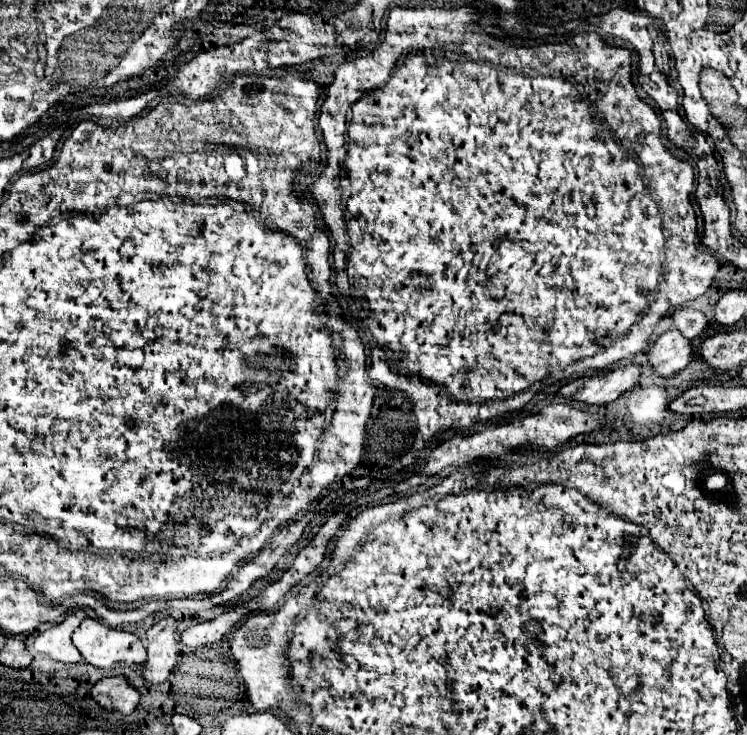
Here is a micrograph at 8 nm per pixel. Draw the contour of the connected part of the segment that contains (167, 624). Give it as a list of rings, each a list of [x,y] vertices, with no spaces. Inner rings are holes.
[[[172,617],[160,619],[144,635],[144,647],[148,653],[146,671],[142,673],[144,683],[160,685],[168,681],[170,673],[178,663],[178,639],[176,639],[178,621]]]

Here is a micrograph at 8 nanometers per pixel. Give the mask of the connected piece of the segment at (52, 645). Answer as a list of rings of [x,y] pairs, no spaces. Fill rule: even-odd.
[[[76,609],[62,623],[58,623],[58,625],[50,627],[48,631],[40,633],[34,639],[34,649],[42,655],[48,655],[54,661],[60,661],[60,663],[78,663],[78,661],[82,661],[82,655],[74,647],[70,637],[72,637],[74,629],[80,625],[80,621],[84,621],[84,619],[86,619],[86,613],[82,609]]]

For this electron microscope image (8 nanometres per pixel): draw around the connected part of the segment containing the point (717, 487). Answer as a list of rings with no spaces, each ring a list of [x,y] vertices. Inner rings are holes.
[[[720,471],[708,473],[708,475],[704,477],[704,487],[706,487],[708,491],[722,491],[726,485],[728,485],[728,479],[726,479],[726,475],[720,473]]]

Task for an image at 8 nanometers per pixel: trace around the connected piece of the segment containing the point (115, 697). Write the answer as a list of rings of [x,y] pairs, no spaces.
[[[126,677],[100,679],[90,689],[90,697],[102,709],[114,711],[114,713],[120,713],[120,715],[130,715],[140,701],[140,693],[128,683]]]

